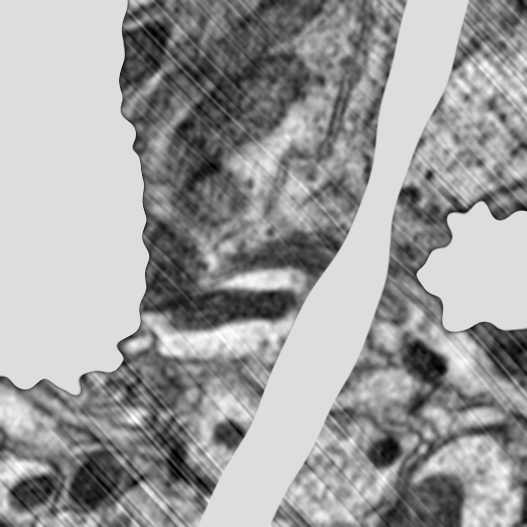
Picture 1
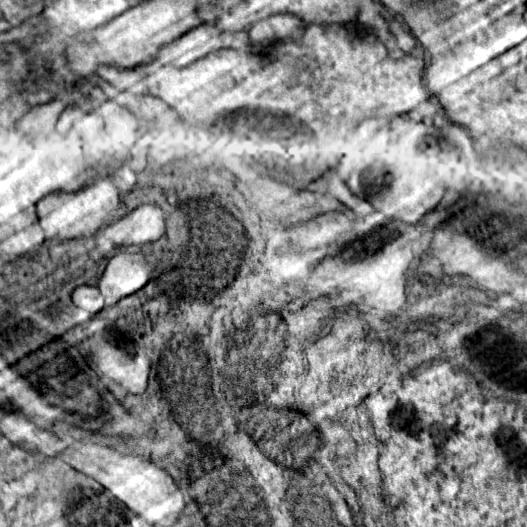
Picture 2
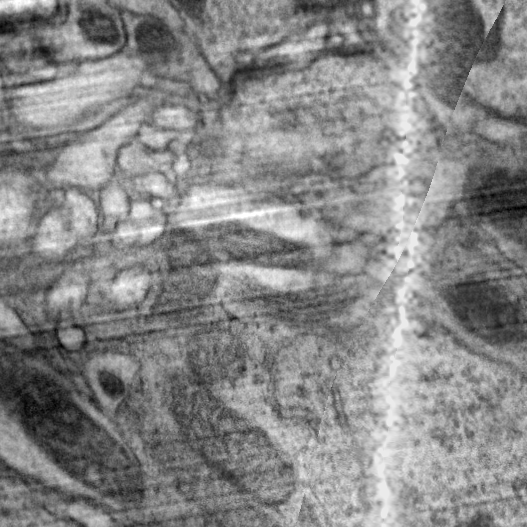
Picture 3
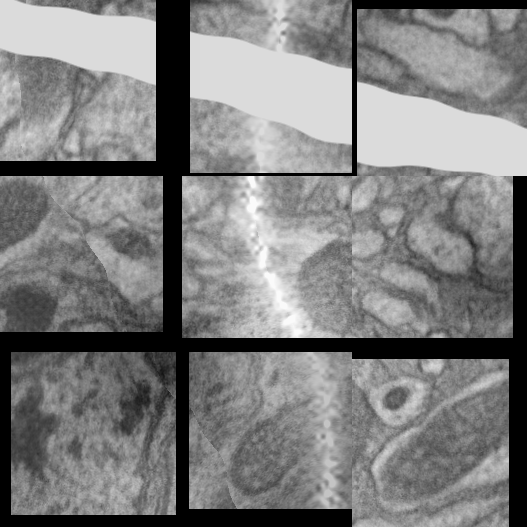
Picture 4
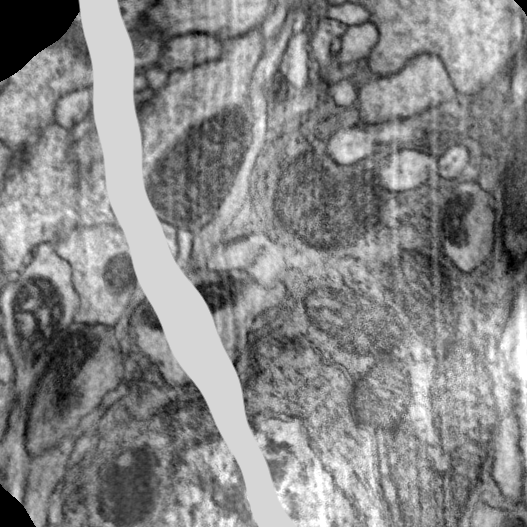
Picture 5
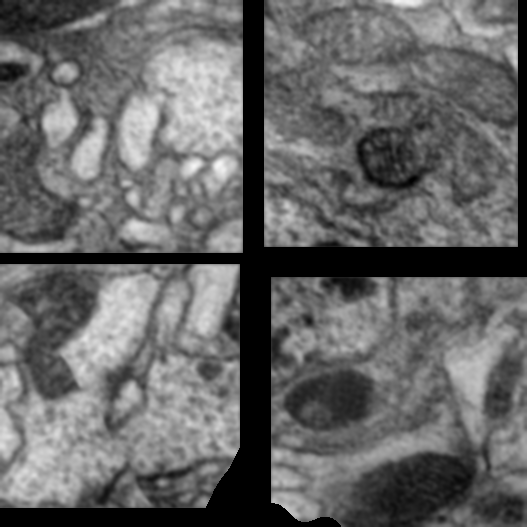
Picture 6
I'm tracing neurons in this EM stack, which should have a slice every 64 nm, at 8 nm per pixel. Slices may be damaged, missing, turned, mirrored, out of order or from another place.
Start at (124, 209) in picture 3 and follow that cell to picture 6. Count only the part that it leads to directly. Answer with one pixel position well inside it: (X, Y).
(132, 196)

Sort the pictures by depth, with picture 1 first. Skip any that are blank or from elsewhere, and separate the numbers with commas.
1, 3, 4, 6, 2, 5

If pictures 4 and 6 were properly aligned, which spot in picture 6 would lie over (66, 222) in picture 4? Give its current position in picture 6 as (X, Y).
(456, 435)

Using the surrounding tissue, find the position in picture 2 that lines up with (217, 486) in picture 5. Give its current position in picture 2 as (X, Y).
(444, 411)

